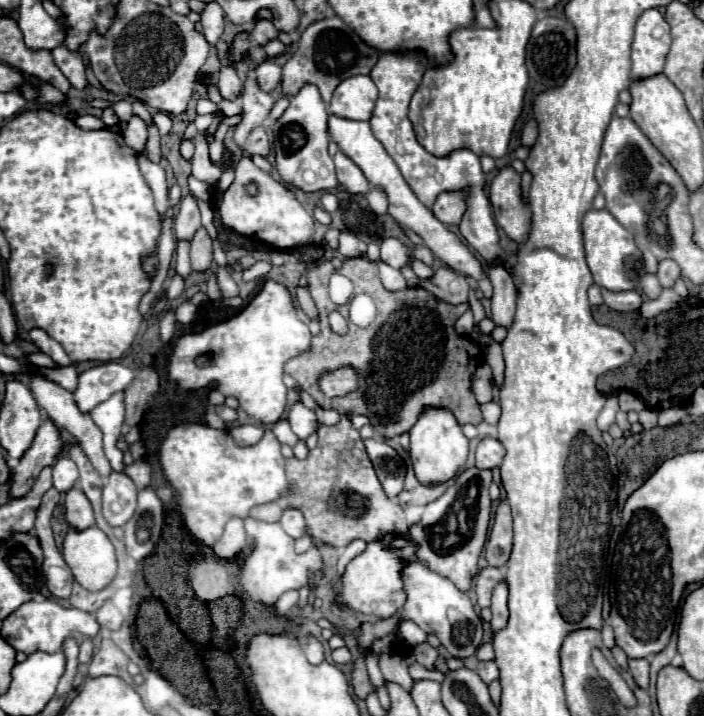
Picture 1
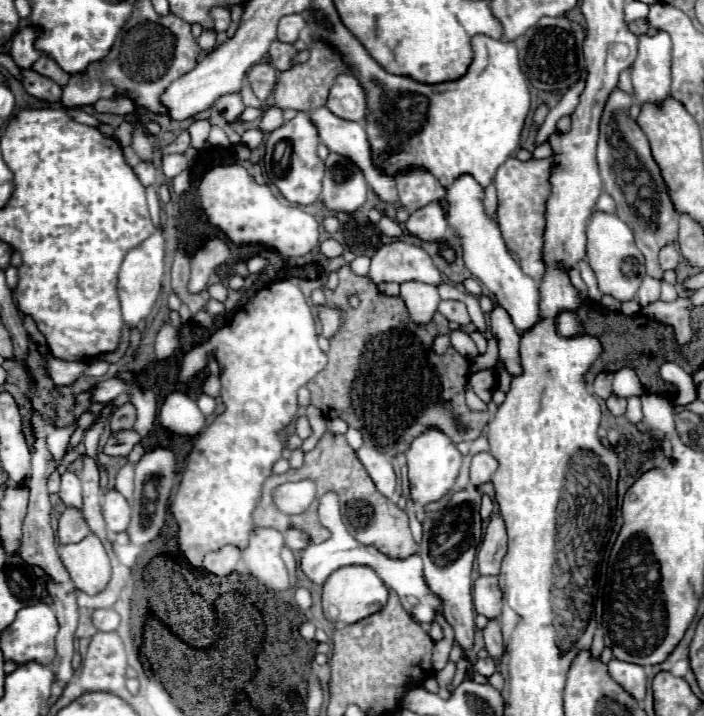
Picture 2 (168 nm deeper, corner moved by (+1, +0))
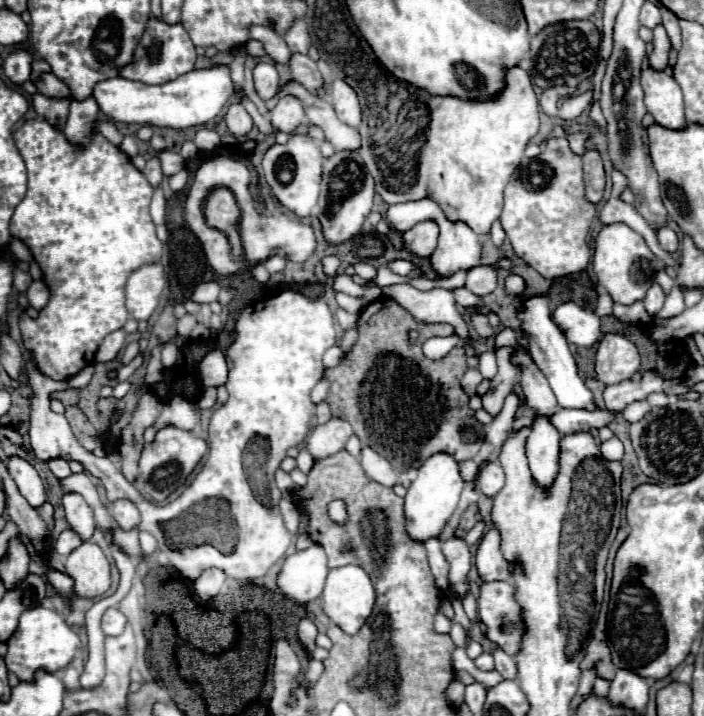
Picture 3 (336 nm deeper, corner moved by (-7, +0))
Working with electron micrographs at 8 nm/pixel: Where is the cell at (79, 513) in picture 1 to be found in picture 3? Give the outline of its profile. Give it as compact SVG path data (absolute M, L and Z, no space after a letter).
M66 528L58 538L56 538L56 544L54 544L54 548L56 548L56 552L60 554L60 556L68 556L74 548L78 548L82 544L82 540L78 540L78 534L72 530L72 528Z

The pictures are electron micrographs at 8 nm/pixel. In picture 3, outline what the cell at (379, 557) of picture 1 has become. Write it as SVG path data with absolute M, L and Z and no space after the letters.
M348 564L332 568L328 572L326 588L322 592L322 602L324 602L324 612L332 622L336 622L346 634L356 634L362 628L364 620L372 614L372 608L376 604L376 588L362 566Z

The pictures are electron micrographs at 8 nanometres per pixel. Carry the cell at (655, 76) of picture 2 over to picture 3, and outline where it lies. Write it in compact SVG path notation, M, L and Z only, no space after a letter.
M650 66L640 72L640 82L644 88L646 110L654 116L654 120L672 130L684 128L684 102L678 82L670 74L658 72Z

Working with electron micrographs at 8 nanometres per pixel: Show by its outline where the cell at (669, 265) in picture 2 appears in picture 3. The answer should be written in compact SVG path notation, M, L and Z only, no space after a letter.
M664 226L664 228L660 228L660 230L658 230L658 240L660 240L660 246L662 246L668 254L678 252L678 248L680 248L678 234L672 230L672 226Z

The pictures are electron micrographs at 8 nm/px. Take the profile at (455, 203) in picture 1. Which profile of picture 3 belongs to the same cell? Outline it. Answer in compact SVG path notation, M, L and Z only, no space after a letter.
M424 220L424 222L418 222L414 228L406 230L402 238L404 238L404 244L414 254L428 258L438 244L438 234L440 234L438 224L434 220Z

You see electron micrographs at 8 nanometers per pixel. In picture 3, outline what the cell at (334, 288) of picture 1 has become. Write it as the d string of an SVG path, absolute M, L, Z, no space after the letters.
M338 292L338 294L336 294L336 300L338 300L338 306L344 308L346 312L350 312L350 314L360 314L362 308L366 306L364 300L360 300L360 298L352 298L352 296L344 294L344 292Z

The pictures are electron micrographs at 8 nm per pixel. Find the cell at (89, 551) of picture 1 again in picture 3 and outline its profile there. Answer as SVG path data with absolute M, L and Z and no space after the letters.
M82 542L72 550L64 568L74 578L74 594L80 598L96 598L110 588L110 562L94 542Z

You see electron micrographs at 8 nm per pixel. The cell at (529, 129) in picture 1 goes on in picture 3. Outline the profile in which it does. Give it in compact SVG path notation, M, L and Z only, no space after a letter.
M554 86L554 88L548 88L544 90L544 94L540 96L540 106L542 110L548 114L548 116L556 116L558 114L558 98L560 96L566 96L566 94L572 94L574 88L568 88L568 86Z

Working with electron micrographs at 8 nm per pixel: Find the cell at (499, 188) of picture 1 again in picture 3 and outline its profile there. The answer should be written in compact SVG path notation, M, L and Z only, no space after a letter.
M560 136L550 138L540 156L524 158L514 170L504 190L500 222L518 258L544 278L558 278L586 270L592 256L586 236L594 216L596 206L584 200L582 158L574 154L568 140Z

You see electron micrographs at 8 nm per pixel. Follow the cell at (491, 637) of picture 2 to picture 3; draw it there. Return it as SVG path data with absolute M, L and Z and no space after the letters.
M502 648L494 650L494 662L496 662L496 670L506 678L506 680L514 680L516 678L516 662L512 656L508 656L506 652L502 652Z

